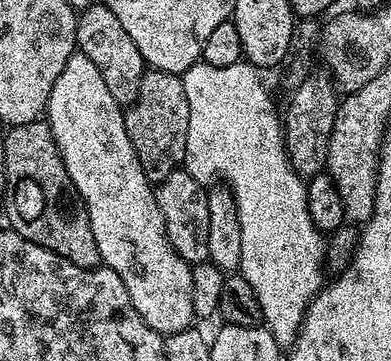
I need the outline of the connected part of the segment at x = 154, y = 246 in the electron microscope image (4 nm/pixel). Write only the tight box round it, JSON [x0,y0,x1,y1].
[44,51,196,335]

